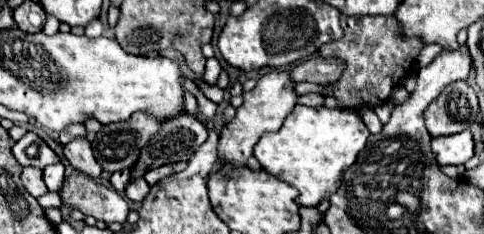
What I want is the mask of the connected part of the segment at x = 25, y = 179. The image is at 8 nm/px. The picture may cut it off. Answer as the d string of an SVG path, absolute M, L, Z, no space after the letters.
M24 167L22 169L22 175L20 175L26 191L32 195L32 197L40 197L44 193L48 193L46 185L44 185L44 179L42 179L42 171L36 169L36 167Z

